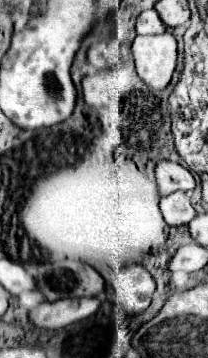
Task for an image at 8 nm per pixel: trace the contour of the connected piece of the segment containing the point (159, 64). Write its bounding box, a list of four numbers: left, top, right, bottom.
[132,31,176,89]

